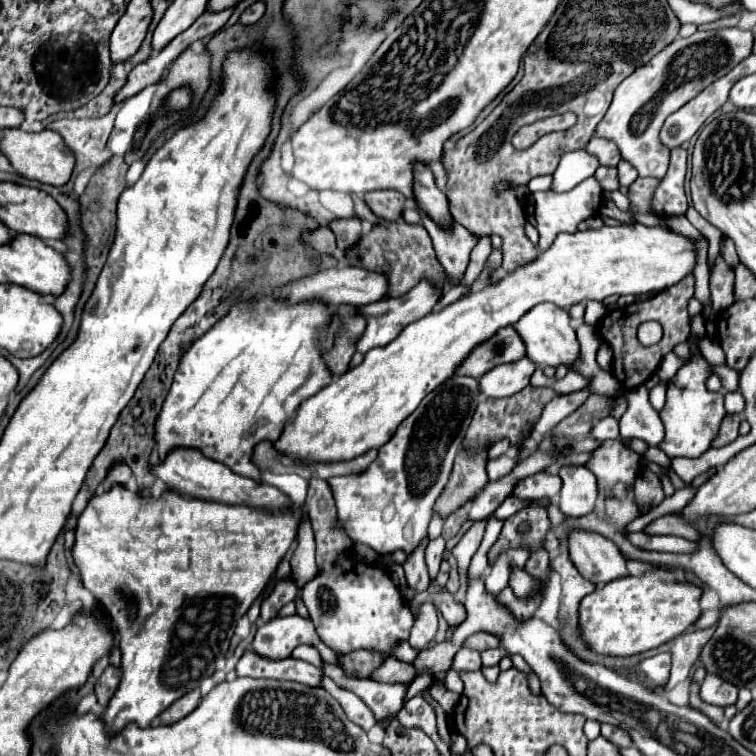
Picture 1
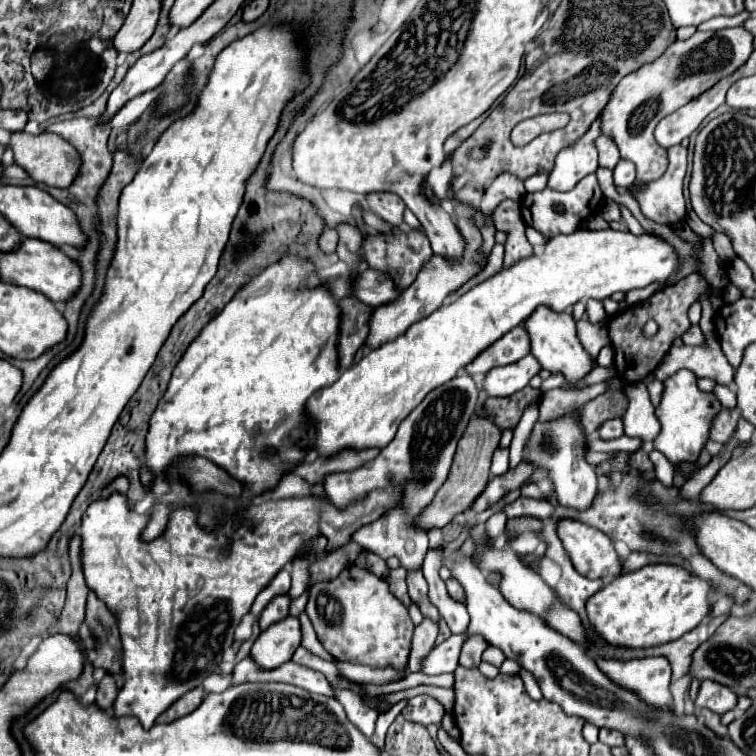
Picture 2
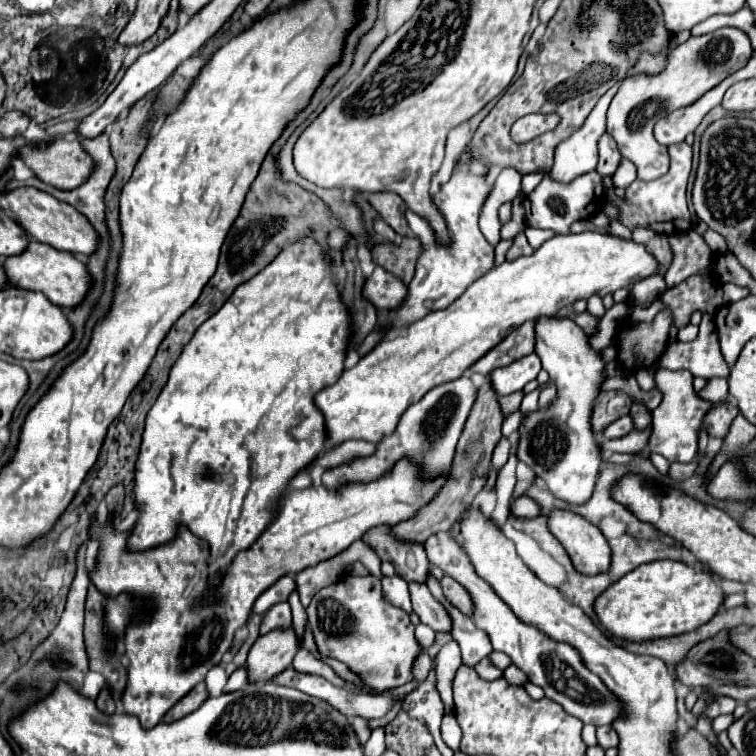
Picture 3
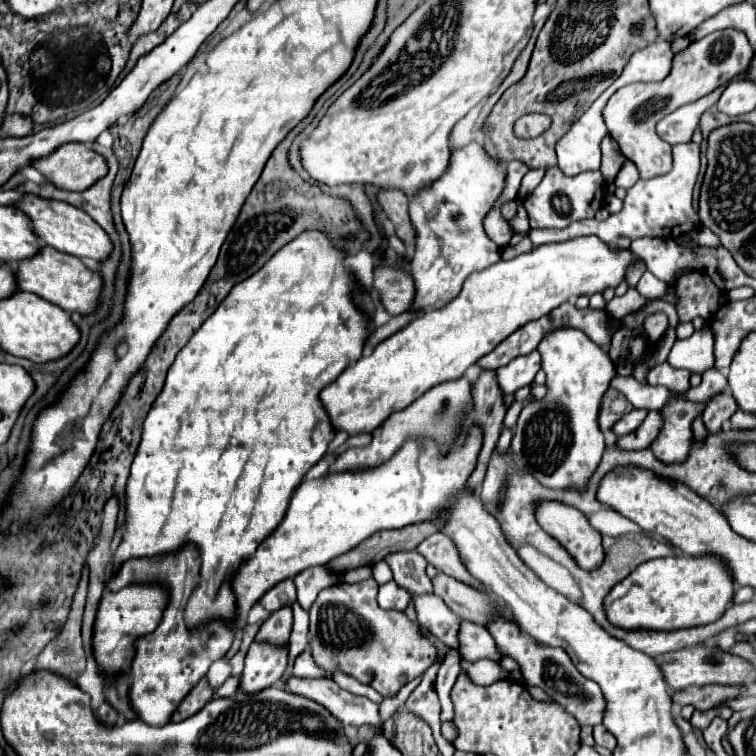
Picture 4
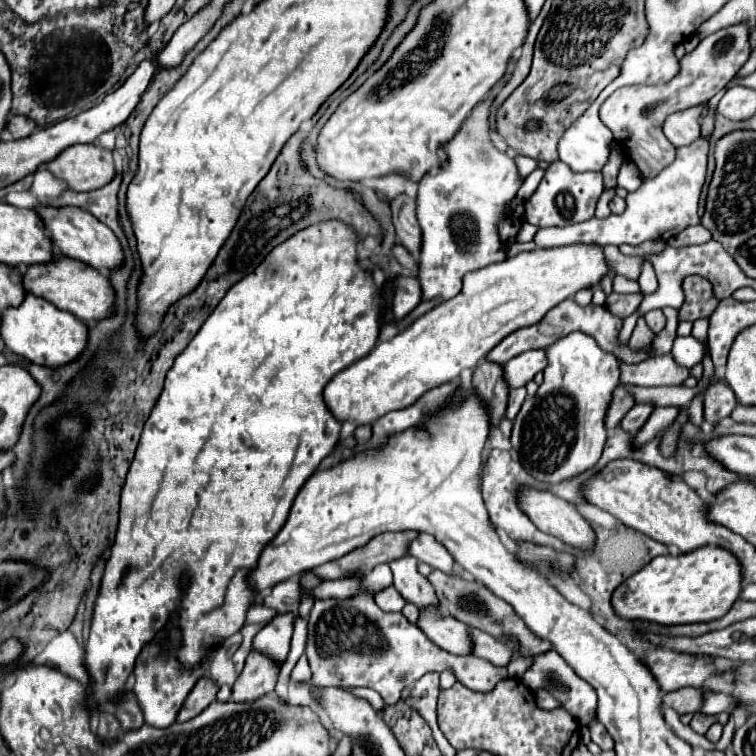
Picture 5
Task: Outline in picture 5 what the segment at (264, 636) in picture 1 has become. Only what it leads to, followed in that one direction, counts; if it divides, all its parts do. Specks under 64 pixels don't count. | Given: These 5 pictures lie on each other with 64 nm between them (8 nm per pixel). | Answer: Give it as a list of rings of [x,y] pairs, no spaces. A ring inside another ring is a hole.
[[[250,652],[246,658],[246,666],[238,680],[232,686],[232,698],[236,702],[252,702],[274,690],[280,674],[280,664],[274,660],[266,660],[262,652]]]

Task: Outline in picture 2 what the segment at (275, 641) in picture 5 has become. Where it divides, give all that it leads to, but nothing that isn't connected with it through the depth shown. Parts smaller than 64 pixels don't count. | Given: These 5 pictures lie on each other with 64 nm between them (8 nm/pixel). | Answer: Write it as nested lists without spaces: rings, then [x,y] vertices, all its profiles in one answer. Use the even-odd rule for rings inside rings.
[[[288,592],[274,596],[274,600],[270,600],[270,604],[260,614],[260,628],[264,630],[274,622],[284,620],[288,616],[288,606],[290,606],[290,594]]]

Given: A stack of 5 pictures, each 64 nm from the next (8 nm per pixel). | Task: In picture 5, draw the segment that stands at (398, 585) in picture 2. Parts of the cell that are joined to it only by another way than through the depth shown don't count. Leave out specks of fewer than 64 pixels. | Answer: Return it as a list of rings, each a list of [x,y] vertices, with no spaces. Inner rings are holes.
[[[392,586],[376,592],[374,600],[386,612],[400,612],[404,608],[404,604],[406,604],[406,600],[402,600],[402,596],[398,596],[398,590],[392,588]]]

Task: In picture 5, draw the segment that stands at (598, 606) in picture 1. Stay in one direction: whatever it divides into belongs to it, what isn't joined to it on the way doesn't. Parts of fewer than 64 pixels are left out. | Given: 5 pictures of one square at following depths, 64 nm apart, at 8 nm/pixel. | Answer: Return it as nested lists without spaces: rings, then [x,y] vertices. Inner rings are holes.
[[[704,546],[680,556],[656,556],[624,580],[614,590],[610,602],[616,616],[624,620],[656,622],[662,626],[712,622],[724,616],[740,596],[744,584],[738,566],[738,560],[730,552],[714,546]]]

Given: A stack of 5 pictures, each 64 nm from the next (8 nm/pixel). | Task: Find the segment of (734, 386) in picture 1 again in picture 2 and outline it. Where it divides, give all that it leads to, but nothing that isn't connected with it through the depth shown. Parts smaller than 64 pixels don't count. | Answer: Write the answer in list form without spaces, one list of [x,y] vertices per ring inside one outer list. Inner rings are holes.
[[[708,294],[702,296],[700,304],[702,304],[700,328],[702,328],[702,332],[704,332],[704,336],[706,336],[706,344],[704,344],[704,346],[672,346],[672,348],[668,350],[668,354],[664,356],[664,360],[660,362],[660,366],[654,370],[654,376],[664,382],[664,380],[668,380],[672,374],[676,374],[678,370],[688,368],[688,370],[692,370],[698,378],[708,376],[708,378],[714,378],[714,380],[716,380],[718,384],[722,384],[722,386],[732,386],[732,382],[734,382],[734,368],[728,364],[726,356],[724,356],[722,350],[720,350],[718,336],[716,336],[716,330],[714,330],[714,308],[712,308],[710,296],[708,296]]]

